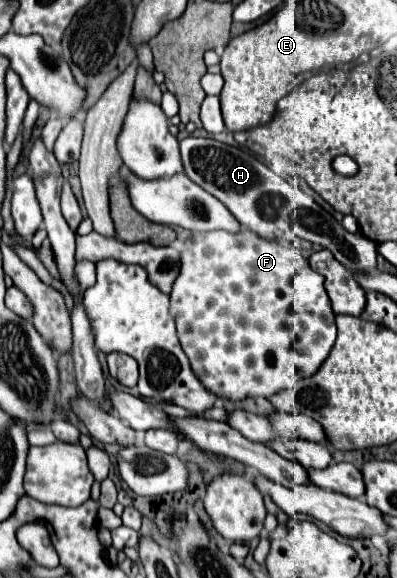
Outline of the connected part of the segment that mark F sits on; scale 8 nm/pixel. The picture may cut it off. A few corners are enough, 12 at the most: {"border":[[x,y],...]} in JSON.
{"border":[[195,232],[177,336],[217,396],[291,390],[337,336],[290,242]]}

